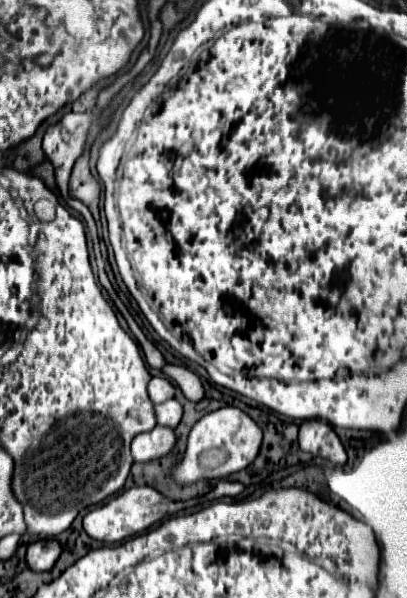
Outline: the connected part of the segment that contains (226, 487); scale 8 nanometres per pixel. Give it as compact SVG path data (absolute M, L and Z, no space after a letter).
M220 481L214 489L214 499L220 499L220 497L236 497L238 493L242 493L244 485L242 483L236 483L236 481Z

